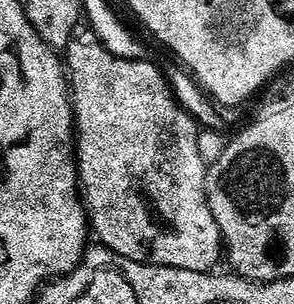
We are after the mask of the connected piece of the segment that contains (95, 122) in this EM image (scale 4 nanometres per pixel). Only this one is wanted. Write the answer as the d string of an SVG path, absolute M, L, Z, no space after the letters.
M83 28L68 40L65 53L65 70L69 75L69 101L71 112L75 120L73 131L73 153L75 155L75 172L77 175L77 186L81 191L81 201L84 210L87 211L87 220L90 229L99 237L98 241L102 245L108 246L111 250L116 250L121 256L132 258L134 262L152 261L162 266L177 266L179 268L189 268L190 270L210 271L215 261L221 258L221 239L217 220L213 220L213 212L207 203L207 166L201 158L197 148L197 138L200 131L198 125L191 119L191 114L187 110L179 107L179 102L175 99L175 94L171 91L171 86L167 83L167 78L148 60L121 59L115 58L112 52L106 50L94 32L90 28Z

